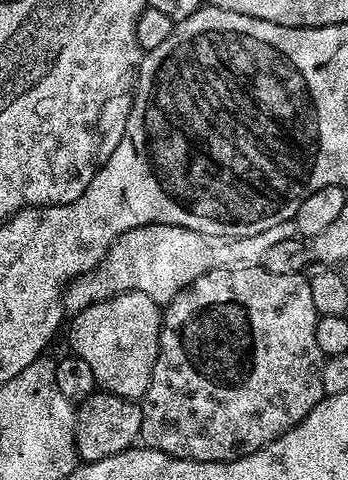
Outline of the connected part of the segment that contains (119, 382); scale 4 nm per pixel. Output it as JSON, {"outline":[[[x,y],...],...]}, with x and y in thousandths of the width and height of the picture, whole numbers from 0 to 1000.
{"outline":[[[353,608],[247,638],[204,667],[193,677],[204,740],[256,758],[259,771],[270,771],[279,802],[296,815],[339,821],[365,833],[399,835],[411,829],[454,746],[463,635],[405,608]]]}

